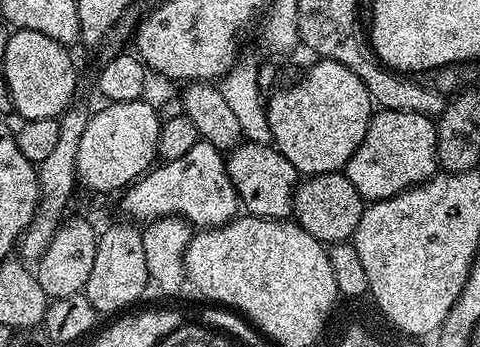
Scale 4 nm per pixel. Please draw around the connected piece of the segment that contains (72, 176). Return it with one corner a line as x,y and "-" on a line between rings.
78,103
71,104
70,108
57,118
60,127
59,141
56,148
50,154
44,163
37,166
38,171
38,209
34,213
34,219
26,228
25,233
20,238
20,259
28,267
36,267
40,263
41,257
38,253
44,255
42,249
48,251
46,241
52,243
52,239
58,226
62,224
67,216
66,204
70,201
70,196
74,193
74,185
78,181
78,172
76,171
76,155
80,152
80,139
84,136
84,127
88,127
90,122
91,110
85,109

